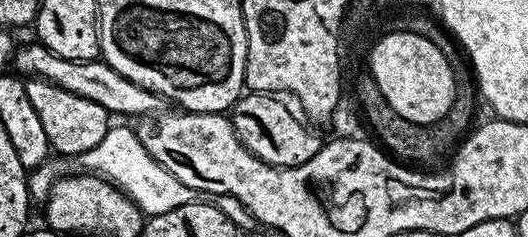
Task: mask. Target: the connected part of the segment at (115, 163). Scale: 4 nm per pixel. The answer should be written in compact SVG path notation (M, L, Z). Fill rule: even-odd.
M110 127L107 138L103 138L103 142L95 146L95 150L87 150L76 157L75 164L78 164L78 169L104 177L116 185L146 217L167 214L167 210L175 210L175 206L187 206L199 196L199 193L191 190L191 186L183 186L183 182L179 182L179 178L175 178L171 170L167 170L159 162L155 162L151 154L147 154L143 142L139 142L132 127Z

